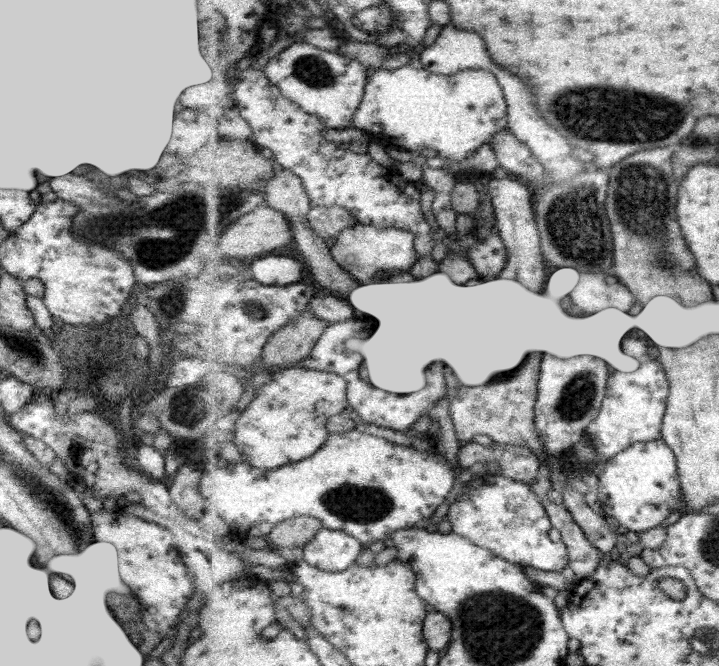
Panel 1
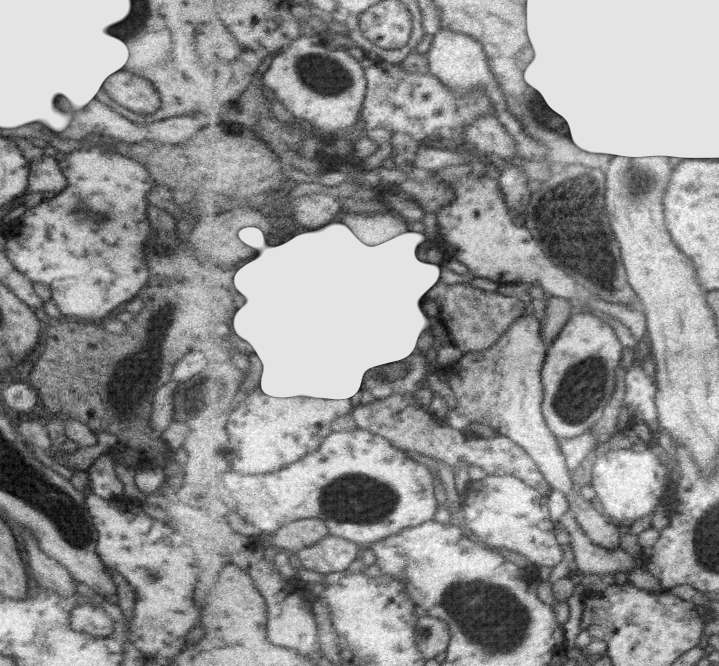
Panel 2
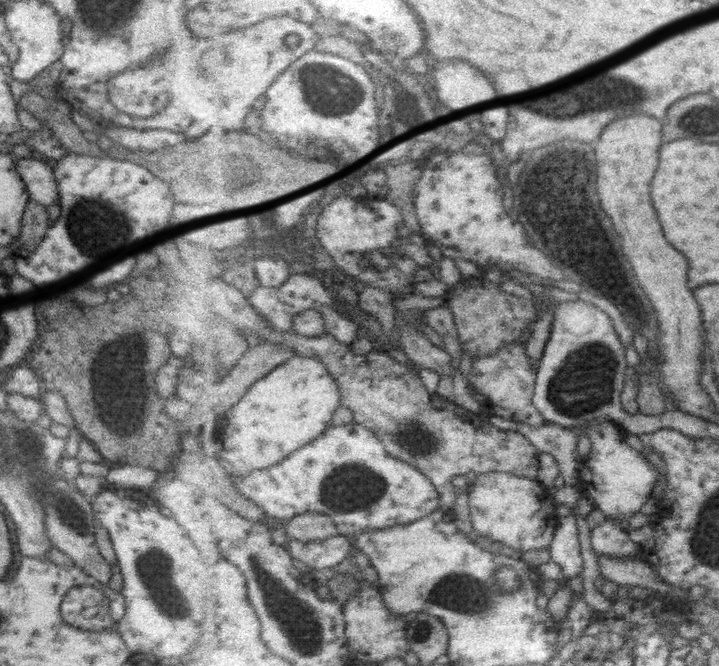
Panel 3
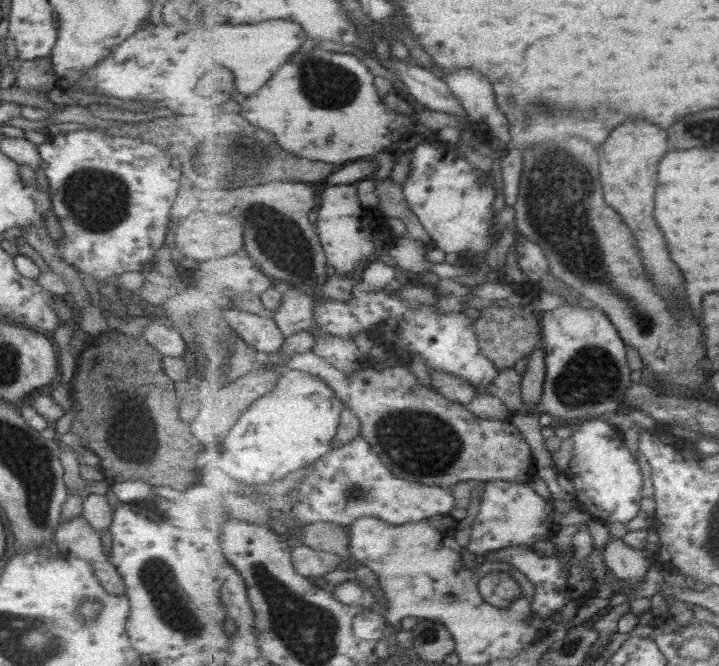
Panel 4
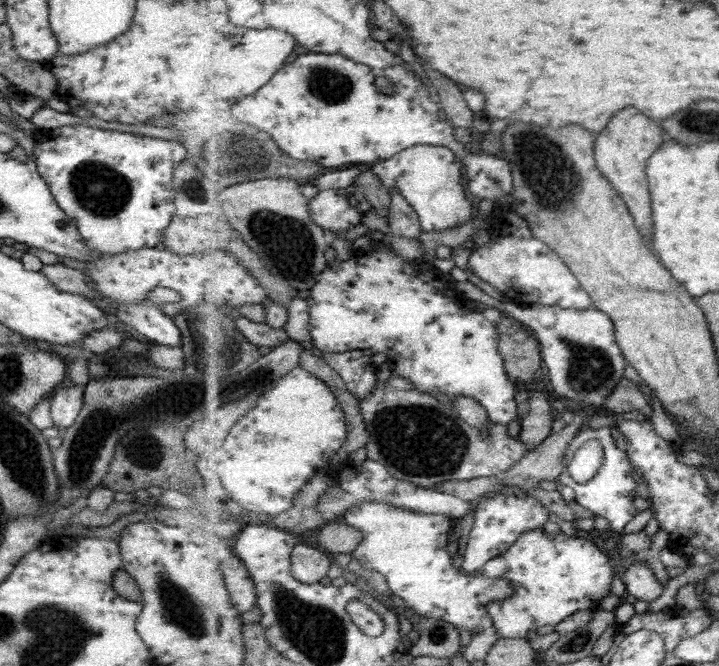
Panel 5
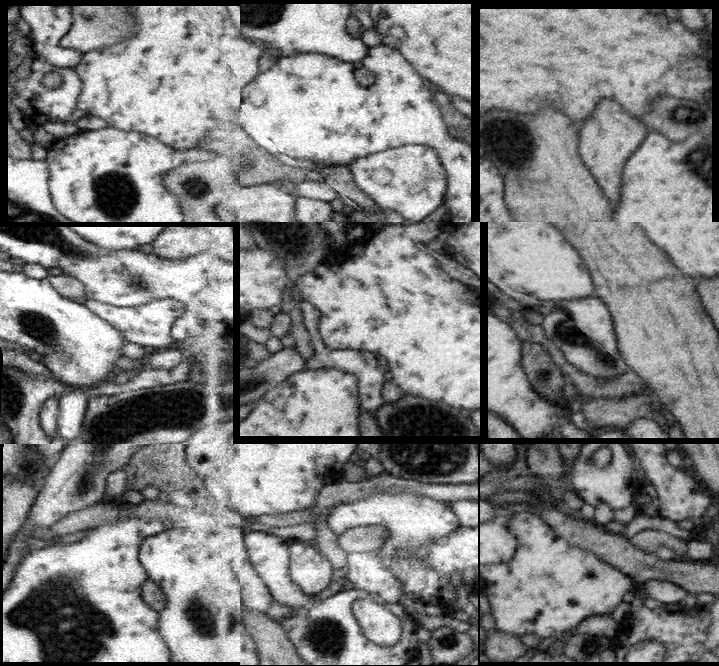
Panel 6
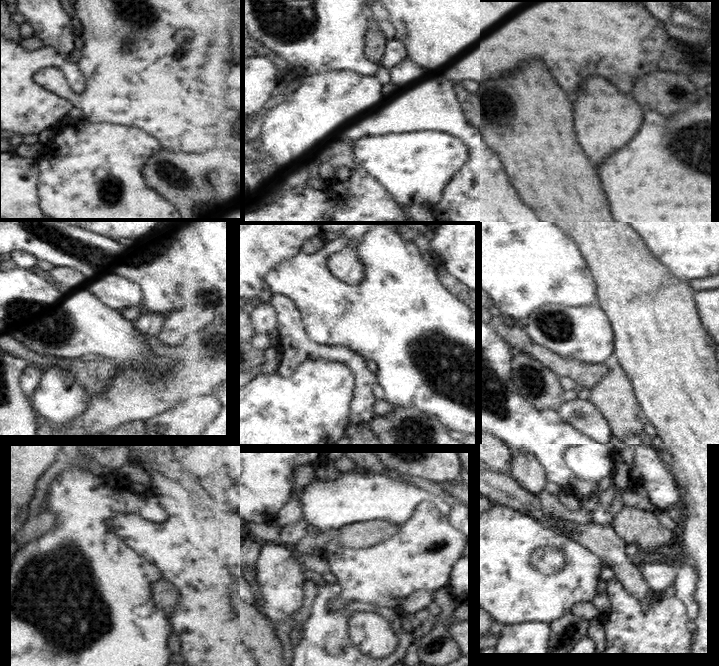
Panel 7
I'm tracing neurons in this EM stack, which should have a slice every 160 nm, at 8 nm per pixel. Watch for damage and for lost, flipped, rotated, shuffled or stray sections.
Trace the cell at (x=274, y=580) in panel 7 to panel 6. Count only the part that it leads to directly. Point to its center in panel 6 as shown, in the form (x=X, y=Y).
(x=311, y=569)

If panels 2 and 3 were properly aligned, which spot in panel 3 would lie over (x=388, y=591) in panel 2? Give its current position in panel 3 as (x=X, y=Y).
(x=386, y=586)

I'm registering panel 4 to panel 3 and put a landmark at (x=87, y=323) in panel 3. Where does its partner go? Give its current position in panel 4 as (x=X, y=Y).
(x=94, y=343)

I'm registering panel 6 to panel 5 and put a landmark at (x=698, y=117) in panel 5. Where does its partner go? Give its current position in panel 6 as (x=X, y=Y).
(x=684, y=120)

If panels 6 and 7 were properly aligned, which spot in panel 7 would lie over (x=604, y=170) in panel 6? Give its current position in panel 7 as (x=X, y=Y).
(x=604, y=160)

